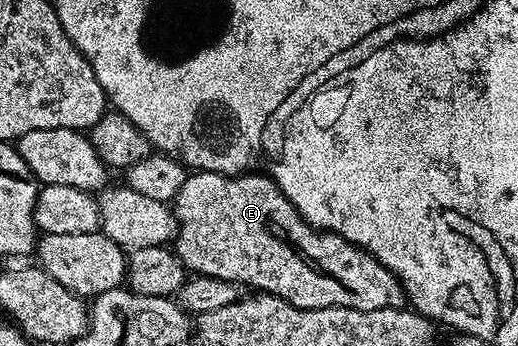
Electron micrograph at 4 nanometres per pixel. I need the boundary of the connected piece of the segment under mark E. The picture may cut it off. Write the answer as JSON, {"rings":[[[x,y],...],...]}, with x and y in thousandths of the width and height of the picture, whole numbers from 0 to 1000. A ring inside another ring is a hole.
{"rings":[[[409,491],[363,500],[357,532],[349,532],[349,555],[342,555],[338,569],[334,610],[342,656],[334,720],[353,772],[371,795],[394,792],[419,809],[438,809],[463,832],[486,827],[486,841],[529,850],[583,896],[678,890],[720,902],[780,882],[776,824],[755,783],[680,699],[595,650],[514,500],[479,497],[459,509],[421,503]]]}

